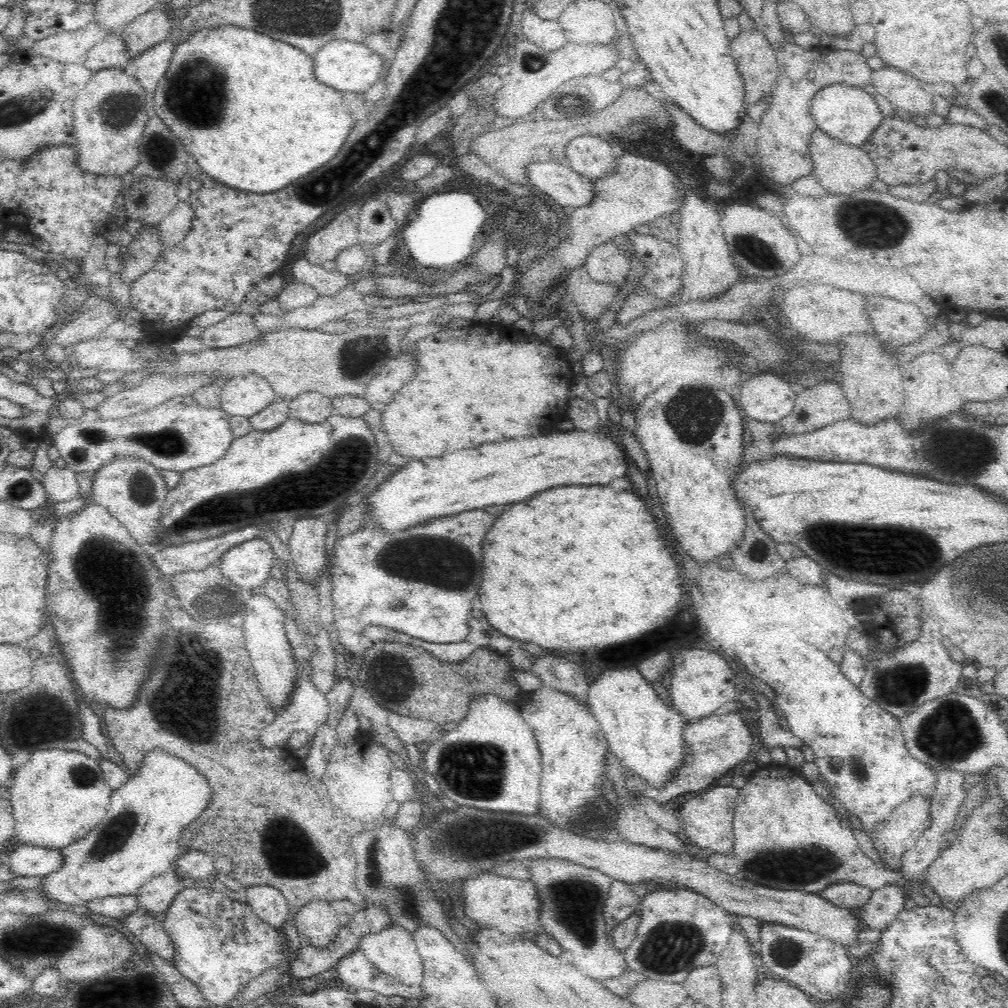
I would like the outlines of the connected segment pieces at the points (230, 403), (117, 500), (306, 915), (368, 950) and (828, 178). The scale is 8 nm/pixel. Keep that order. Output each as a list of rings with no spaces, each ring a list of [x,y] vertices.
[[[258,374],[236,376],[221,383],[221,409],[229,416],[249,420],[279,400],[270,382]]]
[[[116,456],[116,460],[104,464],[93,474],[89,489],[93,502],[104,506],[142,546],[158,542],[156,530],[160,528],[161,509],[168,491],[159,468],[135,456]]]
[[[311,900],[296,914],[296,929],[302,944],[325,947],[330,944],[343,925],[334,904],[323,900]]]
[[[392,925],[360,938],[358,948],[380,971],[407,986],[420,986],[423,960],[412,933]]]
[[[817,128],[812,132],[808,150],[813,164],[811,177],[827,193],[852,195],[872,187],[877,182],[877,170],[874,161],[861,147],[844,144],[841,140],[836,140]]]

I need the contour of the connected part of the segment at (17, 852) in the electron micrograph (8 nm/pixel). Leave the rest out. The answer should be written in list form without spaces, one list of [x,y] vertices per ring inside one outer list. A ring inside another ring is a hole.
[[[20,844],[6,860],[18,879],[29,883],[62,868],[64,862],[64,856],[58,850],[26,844]]]

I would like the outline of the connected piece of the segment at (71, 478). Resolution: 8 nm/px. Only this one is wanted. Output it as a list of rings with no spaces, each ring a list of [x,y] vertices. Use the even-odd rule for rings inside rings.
[[[52,466],[40,481],[45,486],[50,504],[68,502],[83,493],[81,475],[68,467]]]

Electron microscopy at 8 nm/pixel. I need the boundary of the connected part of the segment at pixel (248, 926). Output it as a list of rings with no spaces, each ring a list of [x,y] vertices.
[[[187,882],[185,889],[180,890],[180,892],[176,894],[169,907],[170,908],[168,908],[168,911],[163,917],[163,926],[164,931],[166,931],[170,937],[170,940],[174,943],[174,967],[176,967],[176,971],[178,971],[178,973],[190,979],[196,987],[200,988],[206,1003],[218,1005],[220,1007],[227,1007],[230,1005],[232,1000],[236,1000],[236,996],[238,996],[238,994],[242,994],[242,990],[248,986],[248,983],[250,983],[252,979],[259,977],[264,971],[267,971],[268,969],[276,969],[279,971],[280,975],[284,973],[285,968],[281,968],[281,962],[284,958],[286,958],[285,943],[284,937],[282,936],[280,930],[265,924],[260,918],[258,918],[248,902],[239,896],[238,893],[235,892],[234,894],[227,894],[222,891],[216,891],[210,883],[194,884]]]

